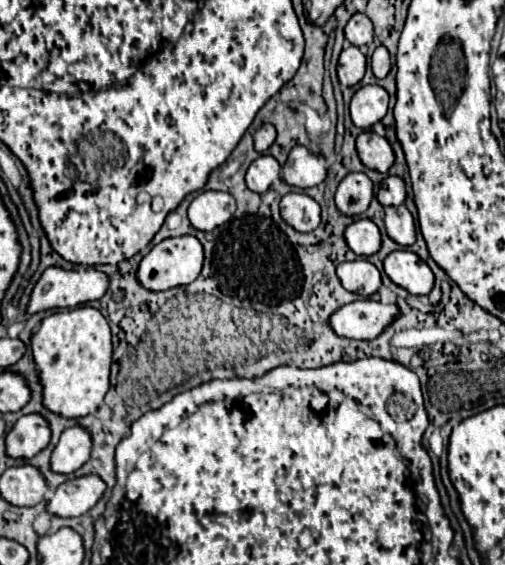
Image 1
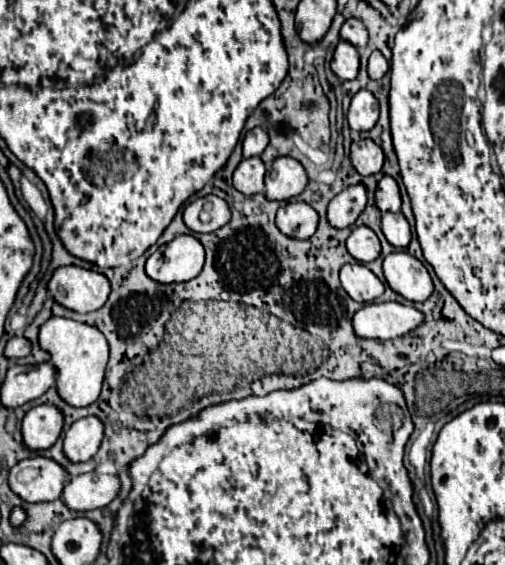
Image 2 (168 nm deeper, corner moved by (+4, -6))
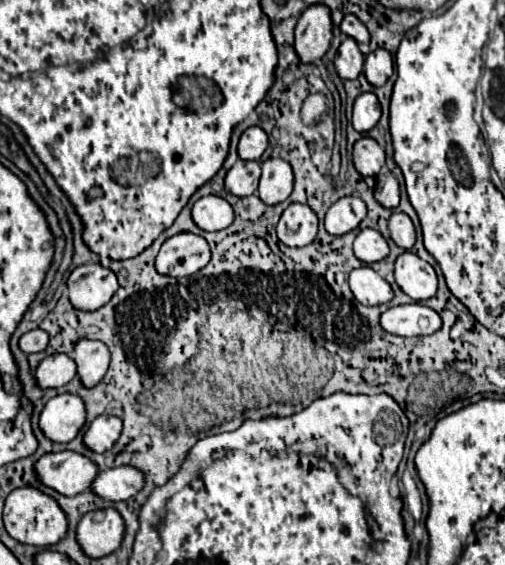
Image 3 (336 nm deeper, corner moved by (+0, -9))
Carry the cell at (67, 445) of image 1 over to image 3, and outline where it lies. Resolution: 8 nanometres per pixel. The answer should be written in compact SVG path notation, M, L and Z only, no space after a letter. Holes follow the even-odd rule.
M100 415L90 423L88 431L84 433L84 443L86 443L86 447L90 447L96 453L104 453L118 441L120 433L122 433L120 417Z

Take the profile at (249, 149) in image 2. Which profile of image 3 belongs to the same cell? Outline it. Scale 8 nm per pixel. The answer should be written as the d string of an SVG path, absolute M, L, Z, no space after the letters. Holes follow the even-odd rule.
M248 127L238 141L238 157L244 161L258 161L268 147L268 135L260 127Z

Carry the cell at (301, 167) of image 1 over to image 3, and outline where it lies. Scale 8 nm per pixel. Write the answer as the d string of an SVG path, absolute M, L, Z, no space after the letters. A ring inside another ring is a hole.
M270 157L262 161L262 177L258 185L258 197L266 205L282 203L290 197L294 185L294 175L290 163L280 157Z

